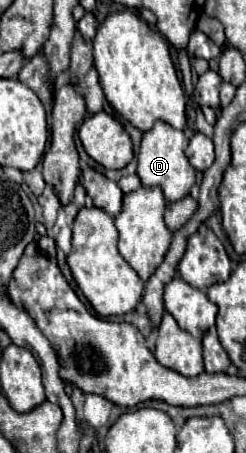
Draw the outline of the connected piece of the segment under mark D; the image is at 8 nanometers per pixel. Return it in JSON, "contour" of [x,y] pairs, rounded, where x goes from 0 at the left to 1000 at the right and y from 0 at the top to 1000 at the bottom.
{"contour":[[[634,267],[610,289],[585,294],[569,333],[561,333],[561,391],[593,413],[659,413],[675,444],[724,444],[772,426],[772,413],[797,395],[797,373],[764,360],[748,329],[764,325],[764,307],[732,285],[667,267]]]}

